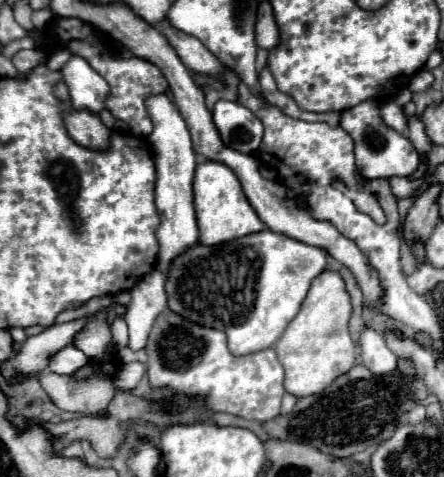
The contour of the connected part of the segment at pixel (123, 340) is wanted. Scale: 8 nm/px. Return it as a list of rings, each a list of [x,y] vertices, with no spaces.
[[[116,317],[112,323],[112,347],[122,349],[128,345],[128,329],[124,317]]]

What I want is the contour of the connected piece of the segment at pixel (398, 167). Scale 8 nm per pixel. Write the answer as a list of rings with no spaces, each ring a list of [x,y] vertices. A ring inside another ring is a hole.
[[[362,101],[346,111],[342,111],[340,125],[346,133],[354,139],[354,155],[356,155],[356,169],[364,179],[378,179],[378,177],[410,177],[416,173],[420,165],[420,155],[412,147],[412,143],[392,127],[388,127],[380,119],[378,103],[376,101]]]

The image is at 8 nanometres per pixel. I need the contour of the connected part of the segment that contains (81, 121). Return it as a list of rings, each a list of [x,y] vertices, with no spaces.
[[[72,109],[64,117],[68,135],[86,149],[108,149],[110,147],[110,129],[100,121],[100,117],[88,111]]]

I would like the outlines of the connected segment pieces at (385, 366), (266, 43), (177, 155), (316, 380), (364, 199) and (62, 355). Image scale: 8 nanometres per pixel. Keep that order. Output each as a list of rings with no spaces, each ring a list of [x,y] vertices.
[[[364,327],[358,337],[360,359],[374,375],[386,375],[396,371],[398,357],[390,351],[384,337],[370,327]]]
[[[264,1],[258,7],[256,43],[262,49],[274,49],[274,45],[278,45],[278,25],[274,21],[274,13],[272,13],[270,1]]]
[[[166,93],[146,97],[146,109],[154,123],[154,131],[150,133],[148,141],[152,145],[154,163],[156,163],[156,209],[160,213],[160,227],[156,237],[160,241],[160,253],[156,261],[156,269],[166,273],[168,265],[174,257],[184,253],[188,247],[198,243],[198,225],[192,205],[192,179],[196,169],[196,155],[190,139],[190,131],[178,111],[178,107],[170,101]]]
[[[324,271],[314,277],[298,315],[290,321],[282,337],[274,343],[274,351],[284,365],[284,389],[294,397],[322,393],[336,377],[350,371],[356,363],[356,345],[348,331],[352,313],[350,297],[344,281],[334,271]]]
[[[356,191],[356,193],[352,193],[352,201],[354,201],[354,205],[360,211],[364,211],[366,215],[370,215],[376,223],[384,223],[386,221],[384,211],[382,211],[382,207],[380,207],[380,203],[376,201],[374,195],[368,195],[364,191]]]
[[[66,345],[64,349],[60,349],[58,353],[54,353],[50,357],[48,371],[58,373],[58,375],[72,375],[84,365],[86,365],[86,355],[82,351],[78,351],[76,347]]]

